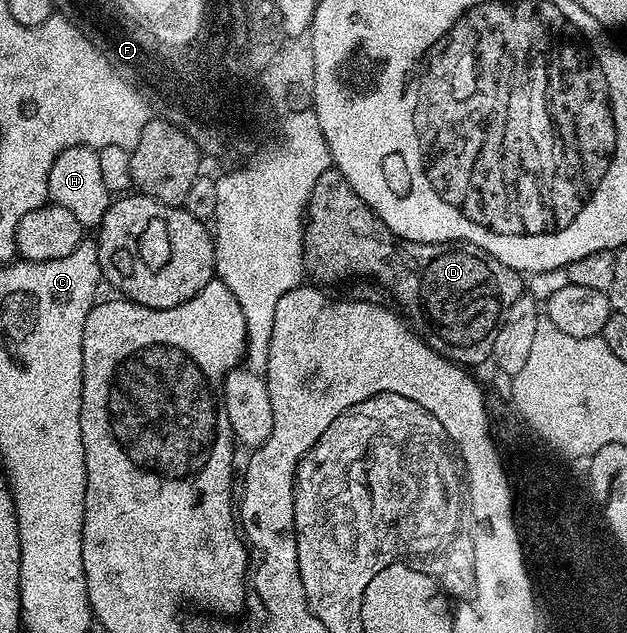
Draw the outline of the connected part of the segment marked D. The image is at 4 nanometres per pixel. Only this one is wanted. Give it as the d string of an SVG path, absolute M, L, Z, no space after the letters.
M330 168L326 172L322 172L322 176L318 176L318 181L316 181L314 188L310 192L310 200L306 207L306 221L304 222L304 268L307 277L316 284L324 284L320 282L344 282L347 278L369 278L370 281L377 282L386 293L392 294L393 300L397 302L395 305L403 311L412 329L419 334L427 346L434 348L442 357L448 358L451 362L455 362L465 368L473 368L472 366L478 365L479 362L485 361L487 363L491 359L496 330L500 327L503 316L510 308L510 304L514 304L514 300L518 300L522 296L521 275L506 264L502 264L502 260L490 256L490 252L486 252L482 248L472 246L469 242L415 242L413 238L399 238L365 204L362 196L358 196L358 192L354 192L354 188L350 188L346 176L342 176L339 169L336 168Z

